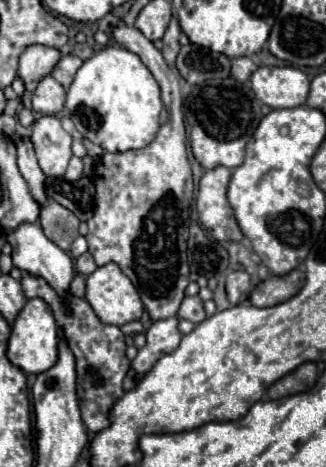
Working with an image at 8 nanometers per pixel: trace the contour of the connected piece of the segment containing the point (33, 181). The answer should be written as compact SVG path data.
M28 139L16 143L18 147L18 169L22 173L22 177L26 179L28 183L28 189L32 193L32 197L36 199L36 203L44 203L48 197L46 197L46 175L42 173L38 161L36 161L36 155L34 155L34 147Z

